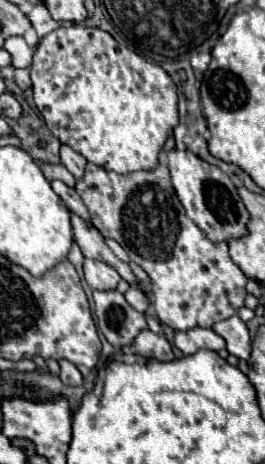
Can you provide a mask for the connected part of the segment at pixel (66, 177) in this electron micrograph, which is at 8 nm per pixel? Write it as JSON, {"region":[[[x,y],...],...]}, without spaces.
{"region":[[[34,159],[35,163],[39,165],[39,167],[42,169],[45,177],[49,181],[53,180],[61,180],[65,181],[69,187],[74,188],[76,181],[73,179],[73,175],[63,167],[61,164],[49,164],[49,163],[41,163],[40,161],[37,161]]]}

